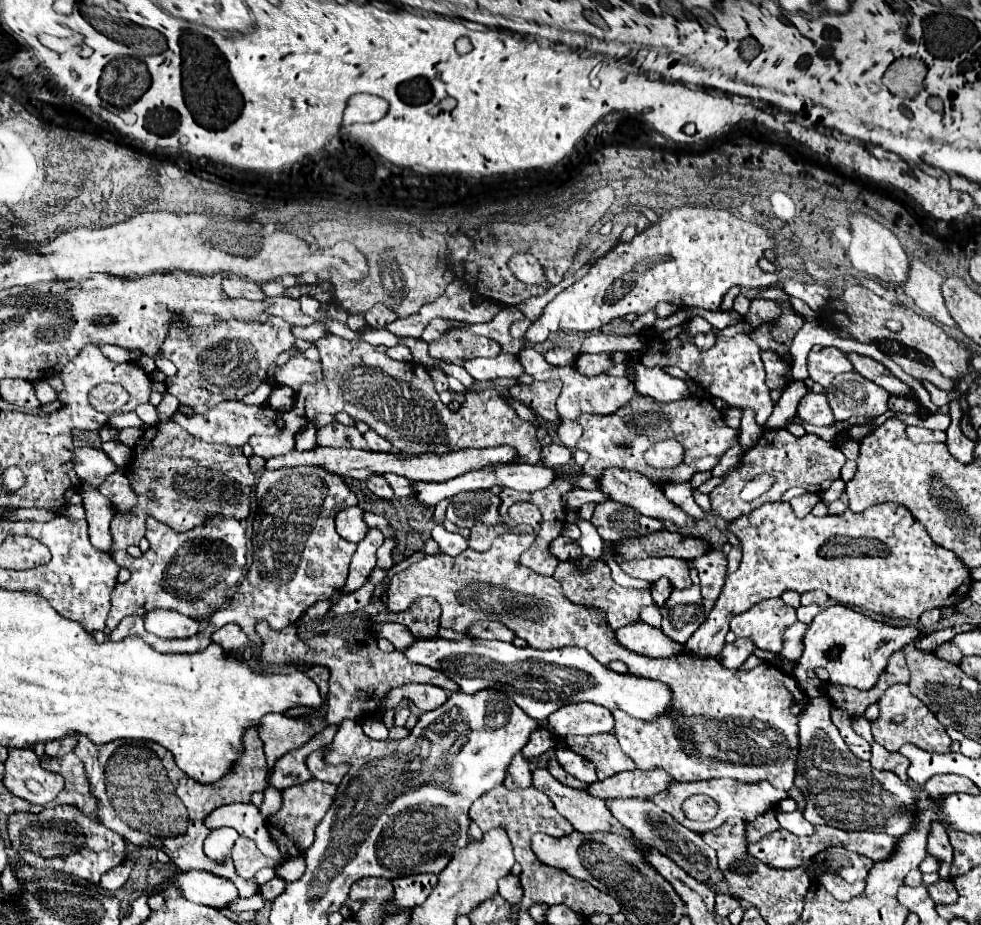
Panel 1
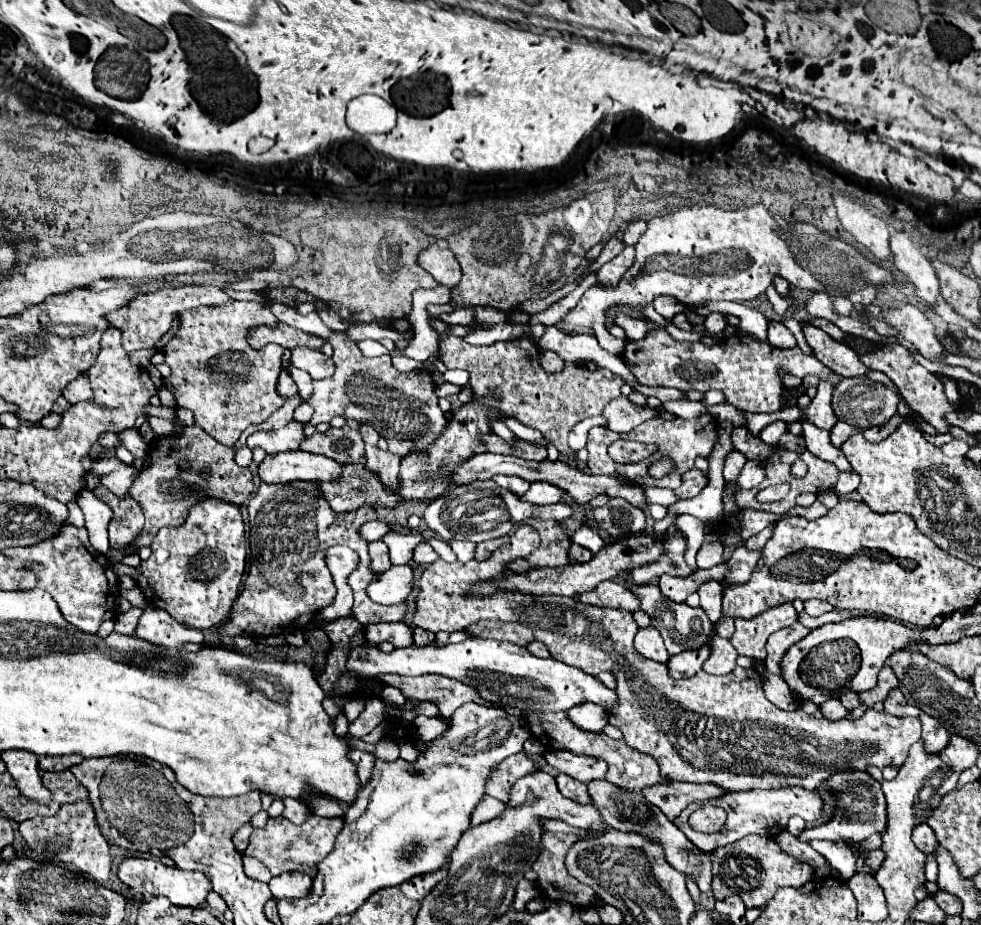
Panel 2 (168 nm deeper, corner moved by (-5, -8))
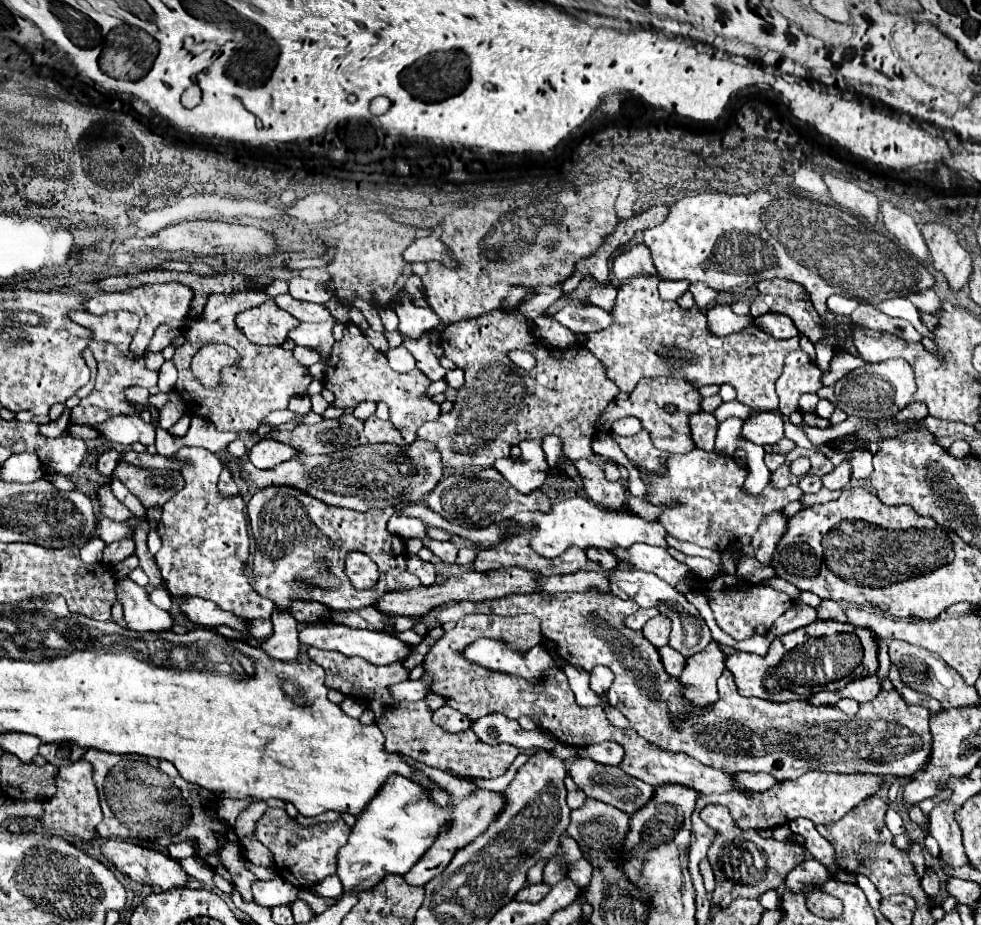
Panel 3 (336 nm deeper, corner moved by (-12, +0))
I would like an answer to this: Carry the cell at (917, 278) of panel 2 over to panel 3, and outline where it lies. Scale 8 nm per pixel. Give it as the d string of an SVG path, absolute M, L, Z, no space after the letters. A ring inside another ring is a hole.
M882 202L880 212L882 212L882 220L884 220L886 230L898 240L900 248L904 252L912 254L918 262L932 264L932 256L928 252L928 246L926 246L922 232L918 228L918 224L914 222L914 218L904 214L902 210L894 208L890 202Z

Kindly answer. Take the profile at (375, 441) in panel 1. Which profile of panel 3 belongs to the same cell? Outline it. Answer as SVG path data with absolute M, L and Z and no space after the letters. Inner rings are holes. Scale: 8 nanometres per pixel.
M362 402L362 404L358 404L356 408L354 408L354 416L358 418L358 420L368 420L370 416L374 416L376 414L376 404L374 402Z

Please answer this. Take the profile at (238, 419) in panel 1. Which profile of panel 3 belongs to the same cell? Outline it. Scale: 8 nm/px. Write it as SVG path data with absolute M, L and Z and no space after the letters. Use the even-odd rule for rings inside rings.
M136 386L136 388L128 388L128 390L126 390L126 396L128 396L128 400L132 400L134 404L152 406L150 400L148 400L148 398L150 398L150 392L148 392L146 388L138 388L138 386Z

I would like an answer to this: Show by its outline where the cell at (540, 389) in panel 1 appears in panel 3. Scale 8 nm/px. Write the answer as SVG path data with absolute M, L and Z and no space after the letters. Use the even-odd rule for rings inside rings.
M516 308L448 324L440 332L440 346L466 374L454 408L418 430L420 440L438 448L444 468L492 466L500 458L510 458L514 444L526 438L544 438L546 434L556 434L562 440L564 454L574 462L594 456L590 442L596 430L592 424L596 424L596 416L616 398L620 388L608 380L604 364L588 348L572 346L556 352L540 348L530 320ZM510 350L532 352L536 366L532 370L516 366L508 358Z

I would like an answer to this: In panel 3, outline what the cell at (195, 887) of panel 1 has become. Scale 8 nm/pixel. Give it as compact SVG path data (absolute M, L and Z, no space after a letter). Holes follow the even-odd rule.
M106 840L102 842L102 854L116 866L118 872L130 876L138 884L148 884L154 890L170 890L170 888L184 888L188 884L188 874L184 872L182 864L168 854L158 852L156 848L142 848L136 844L128 844L124 840Z

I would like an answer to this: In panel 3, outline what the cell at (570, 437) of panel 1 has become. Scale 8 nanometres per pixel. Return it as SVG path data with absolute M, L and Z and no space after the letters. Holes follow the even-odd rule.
M642 378L634 392L630 392L628 400L612 400L606 410L600 414L598 422L596 422L596 430L598 432L608 432L612 422L624 418L624 416L636 416L642 426L650 432L652 444L658 450L666 450L670 454L684 454L690 452L694 448L692 436L690 436L690 426L688 426L688 416L700 410L700 400L702 396L698 394L698 390L688 384L686 380L680 378ZM668 404L676 404L676 414L668 414L666 406Z

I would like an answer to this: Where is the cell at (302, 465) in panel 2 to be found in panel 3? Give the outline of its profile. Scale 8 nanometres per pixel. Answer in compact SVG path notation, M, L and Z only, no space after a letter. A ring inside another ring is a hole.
M262 440L262 442L256 442L252 446L252 450L248 452L248 458L250 462L256 466L256 468L276 468L278 464L282 462L288 462L292 458L298 456L298 450L288 446L288 444L282 444L278 440Z

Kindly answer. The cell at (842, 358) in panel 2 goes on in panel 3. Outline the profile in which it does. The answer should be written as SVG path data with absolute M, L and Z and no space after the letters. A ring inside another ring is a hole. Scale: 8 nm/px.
M774 278L774 280L762 280L758 284L760 294L752 302L750 314L754 318L766 314L766 312L778 312L792 318L796 328L802 336L806 336L812 344L826 338L824 320L820 320L820 314L814 310L808 292L798 282L786 280L786 278Z

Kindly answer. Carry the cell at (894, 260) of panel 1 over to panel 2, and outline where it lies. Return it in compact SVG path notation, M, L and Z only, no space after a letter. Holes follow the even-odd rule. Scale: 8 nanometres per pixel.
M835 196L833 204L843 228L851 232L859 244L863 244L877 260L891 258L889 228L879 216L871 214L863 204L845 196Z

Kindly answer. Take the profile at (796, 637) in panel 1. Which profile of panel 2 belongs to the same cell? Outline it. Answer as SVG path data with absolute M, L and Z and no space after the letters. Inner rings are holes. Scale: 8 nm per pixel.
M801 622L791 624L789 628L783 628L779 632L775 632L773 636L769 636L767 640L767 658L765 658L765 666L769 672L773 674L781 674L779 670L779 662L783 658L783 654L789 650L789 646L793 646L797 640L805 638L809 632L809 628L805 628Z

